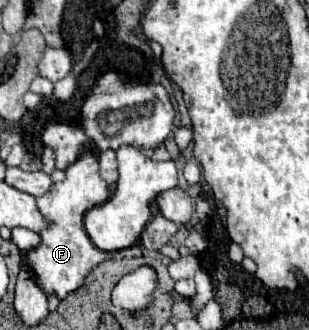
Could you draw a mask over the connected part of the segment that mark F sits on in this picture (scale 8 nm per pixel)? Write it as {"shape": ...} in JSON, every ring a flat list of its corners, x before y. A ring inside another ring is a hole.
{"shape":[[87,151,79,161,69,165,73,169,67,171,67,179,61,183,55,183,45,195,37,197,37,209,45,219,51,221,49,227,45,227,39,237,41,243,29,251,21,251,21,259,25,267,33,273,35,283,45,291,47,297,55,295,59,301,69,297,75,289,83,285,83,279,91,273,95,265,107,259,123,259,123,257,141,257,141,245,131,245,127,249,117,251,101,251,93,245,85,231,85,211,89,211,95,205,101,205,109,199,111,191,109,185,99,177,99,161,93,151]]}

